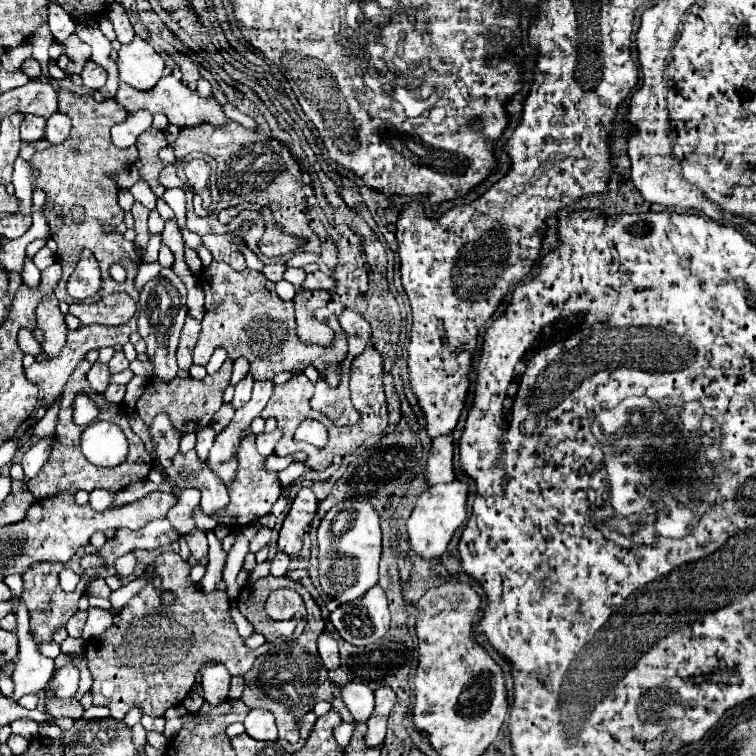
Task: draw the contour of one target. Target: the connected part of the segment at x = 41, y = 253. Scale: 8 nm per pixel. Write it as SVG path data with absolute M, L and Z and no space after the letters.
M46 246L40 248L34 256L34 264L38 266L38 270L44 270L44 268L48 268L48 264L54 264L54 262L56 262L56 256Z

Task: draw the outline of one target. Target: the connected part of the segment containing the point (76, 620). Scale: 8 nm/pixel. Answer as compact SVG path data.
M78 610L66 624L66 630L72 638L80 638L82 636L82 628L84 628L84 622L86 622L86 610Z

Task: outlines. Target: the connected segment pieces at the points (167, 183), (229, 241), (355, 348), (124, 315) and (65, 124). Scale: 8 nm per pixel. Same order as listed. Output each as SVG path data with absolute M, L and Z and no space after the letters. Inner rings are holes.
M166 166L166 168L162 170L162 174L160 174L160 184L162 184L164 188L176 188L176 186L180 186L180 180L178 180L178 176L176 176L176 166Z
M250 220L242 222L240 230L236 232L226 232L226 234L220 234L220 236L202 236L202 244L212 252L214 260L218 262L226 262L230 264L232 268L236 270L244 270L246 268L246 260L244 260L244 254L242 250L238 248L238 240L244 240L244 234L250 230Z
M350 308L342 312L338 322L340 322L342 330L346 332L346 336L350 336L350 348L352 348L350 358L358 356L370 342L370 324Z
M124 292L104 296L94 304L70 304L70 314L80 318L82 324L124 324L134 316L134 312L136 304Z
M56 112L56 116L48 118L44 138L50 140L52 144L60 144L70 136L70 128L72 128L72 122L68 120L68 116L64 116L62 112Z

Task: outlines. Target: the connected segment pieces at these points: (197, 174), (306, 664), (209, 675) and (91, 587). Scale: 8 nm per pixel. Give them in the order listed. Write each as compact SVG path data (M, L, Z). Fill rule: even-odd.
M190 160L184 168L188 184L194 186L194 194L198 194L202 198L202 207L208 208L212 202L210 194L210 164L204 160Z
M266 576L266 578L258 578L256 582L248 582L242 590L276 590L278 586L290 586L292 590L296 590L298 594L302 594L304 604L308 606L306 630L304 630L304 634L298 640L286 642L282 658L256 660L256 664L244 676L246 688L242 692L242 700L250 708L266 708L266 710L270 710L274 714L274 718L276 718L280 738L296 744L298 742L298 726L296 726L296 722L308 710L312 710L316 702L322 702L322 700L330 702L334 698L336 684L328 678L328 670L324 668L324 664L322 664L322 660L318 656L318 650L316 650L316 640L324 632L324 620L322 620L318 604L314 602L314 598L306 590L306 586L302 586L300 582L290 580L288 576L284 576L284 578ZM288 646L290 646L290 652L288 652Z
M216 662L212 666L202 668L202 690L204 698L210 704L220 704L224 698L228 698L230 690L230 672L222 662Z
M92 578L92 580L88 582L86 594L88 594L88 596L98 596L98 598L110 598L112 590L110 590L108 584L104 582L104 578Z

